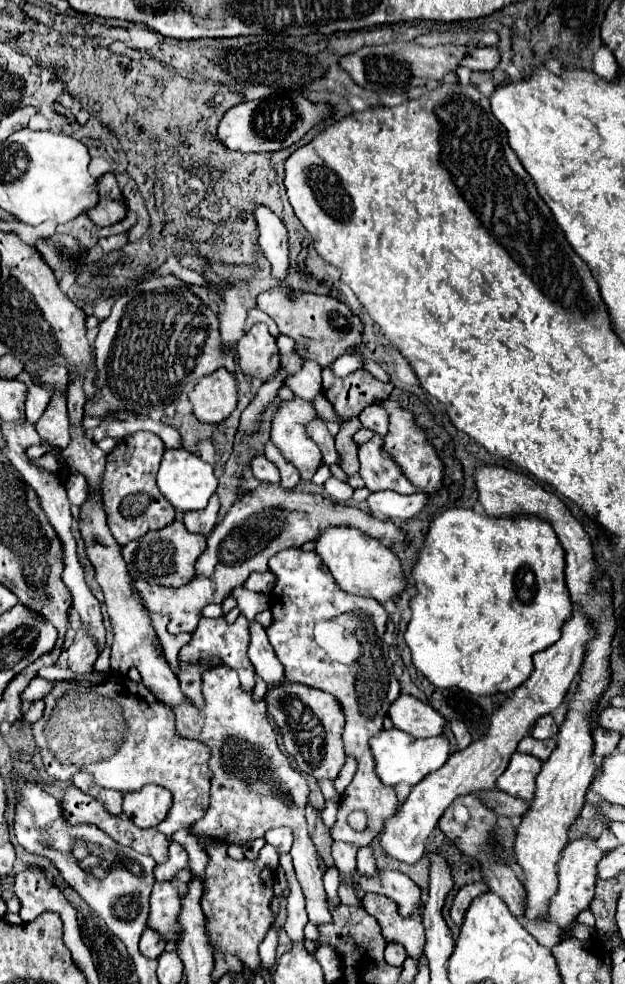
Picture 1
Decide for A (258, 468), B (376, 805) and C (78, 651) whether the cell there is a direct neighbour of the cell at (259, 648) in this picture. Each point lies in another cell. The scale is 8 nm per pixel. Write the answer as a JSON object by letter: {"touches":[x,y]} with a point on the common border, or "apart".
{"A":"apart","B":{"touches":[275,653]},"C":"apart"}

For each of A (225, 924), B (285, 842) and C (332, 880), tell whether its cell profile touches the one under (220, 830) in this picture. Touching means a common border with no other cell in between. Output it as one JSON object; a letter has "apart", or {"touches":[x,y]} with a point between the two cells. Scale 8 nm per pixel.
{"A":{"touches":[213,838]},"B":{"touches":[283,826]},"C":{"touches":[324,887]}}

